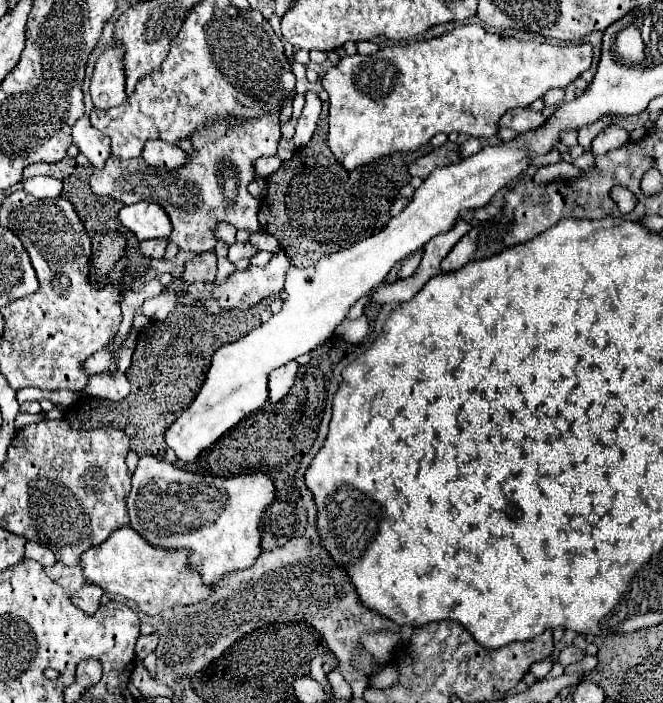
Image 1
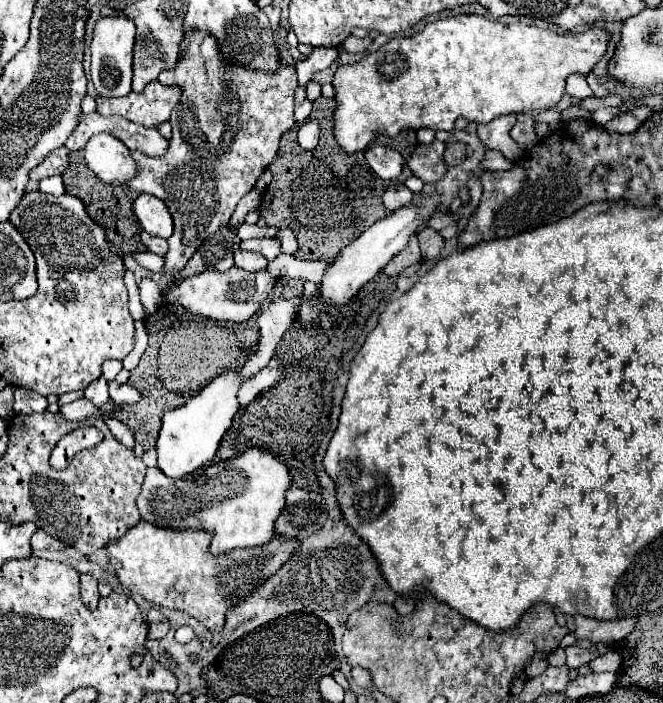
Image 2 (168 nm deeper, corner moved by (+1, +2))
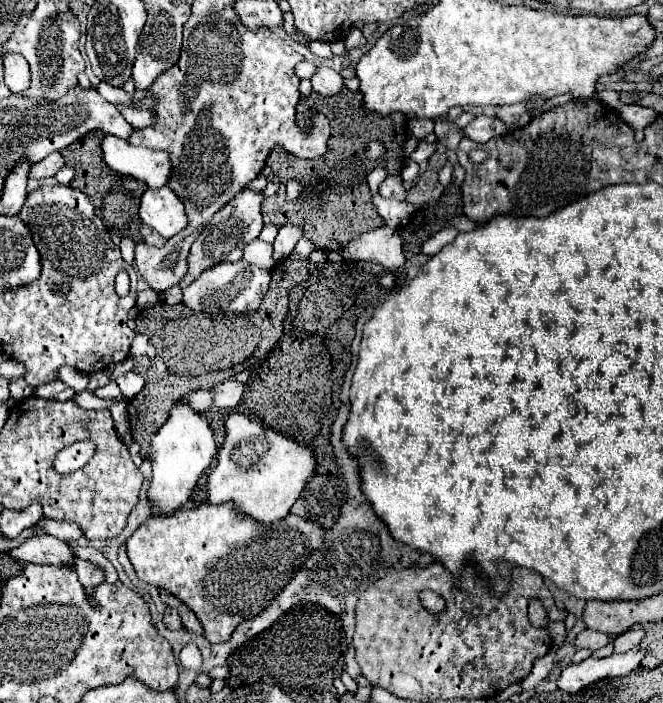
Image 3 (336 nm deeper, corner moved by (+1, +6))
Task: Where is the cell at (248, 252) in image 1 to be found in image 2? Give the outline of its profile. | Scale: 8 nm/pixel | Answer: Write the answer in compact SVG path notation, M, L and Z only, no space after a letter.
M256 238L256 240L246 240L240 244L244 250L256 250L262 256L266 256L268 260L274 260L278 254L282 254L280 250L280 240L278 238Z

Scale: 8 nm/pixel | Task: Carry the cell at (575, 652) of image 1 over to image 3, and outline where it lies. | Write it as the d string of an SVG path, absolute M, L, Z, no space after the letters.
M582 630L582 632L576 636L574 646L576 646L578 650L580 650L580 648L598 650L598 648L604 648L608 642L610 642L610 636L608 636L608 634L602 634L602 632L596 632L596 630Z

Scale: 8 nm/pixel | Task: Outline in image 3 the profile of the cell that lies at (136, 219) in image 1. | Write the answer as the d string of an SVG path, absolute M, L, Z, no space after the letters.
M148 188L140 202L140 220L164 238L172 238L186 226L184 204L168 188Z

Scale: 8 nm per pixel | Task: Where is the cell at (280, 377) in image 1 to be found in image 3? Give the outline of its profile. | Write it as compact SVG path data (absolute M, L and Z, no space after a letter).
M234 378L224 380L222 384L216 386L216 394L214 394L214 408L236 408L242 394L246 390L244 382L238 382Z

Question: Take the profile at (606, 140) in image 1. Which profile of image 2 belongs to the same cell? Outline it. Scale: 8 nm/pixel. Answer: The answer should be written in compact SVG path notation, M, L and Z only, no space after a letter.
M622 114L622 116L616 116L614 120L610 120L604 128L606 128L606 130L612 130L612 132L632 132L632 130L636 130L640 124L642 124L642 122L640 122L636 116L632 116L632 114Z

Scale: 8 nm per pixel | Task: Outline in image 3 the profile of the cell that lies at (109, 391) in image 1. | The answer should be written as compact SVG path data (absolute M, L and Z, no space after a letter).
M128 372L128 374L118 376L118 378L116 378L116 384L120 386L122 394L130 400L130 398L134 398L134 396L142 390L142 386L144 386L144 378L142 378L140 374L136 374L136 372Z

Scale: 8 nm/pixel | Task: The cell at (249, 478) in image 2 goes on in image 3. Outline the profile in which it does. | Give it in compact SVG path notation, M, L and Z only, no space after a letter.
M232 412L224 418L226 440L216 456L216 466L206 480L204 504L234 502L234 510L254 518L260 524L274 524L288 516L292 504L298 500L306 480L314 474L316 460L312 452L288 440L282 432L266 428L260 422Z

